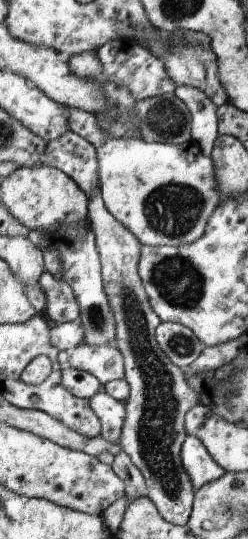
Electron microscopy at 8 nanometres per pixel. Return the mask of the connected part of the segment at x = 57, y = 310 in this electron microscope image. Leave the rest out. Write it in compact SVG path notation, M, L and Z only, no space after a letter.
M44 269L37 284L44 291L46 306L43 315L46 319L51 319L56 324L77 319L79 308L65 280L53 277Z

